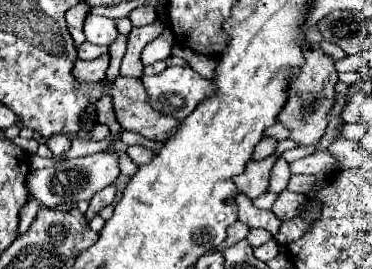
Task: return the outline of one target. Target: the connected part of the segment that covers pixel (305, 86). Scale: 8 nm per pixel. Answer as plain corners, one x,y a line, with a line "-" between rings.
304,42
302,50
306,64
304,68
300,68
296,78
290,80
288,102
278,116
278,122
282,122
290,130
290,138
294,142
298,142
300,146
312,146
322,138
326,130
326,114
334,104
334,86
338,82
338,72
334,68
334,60
318,44

